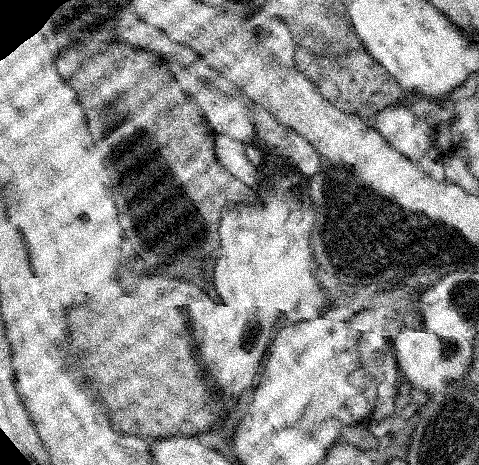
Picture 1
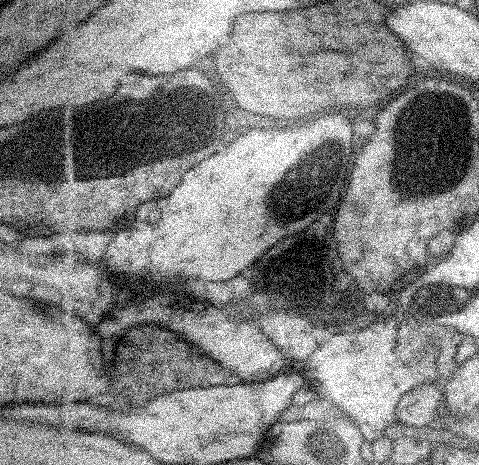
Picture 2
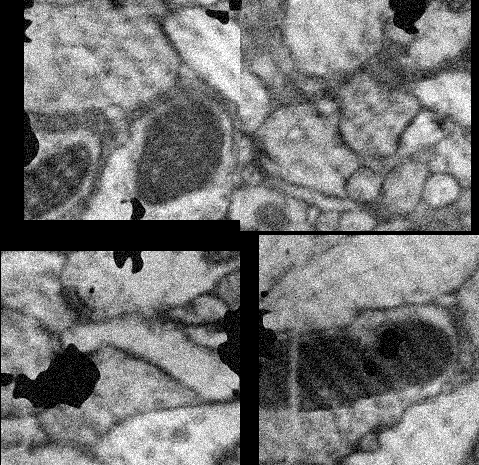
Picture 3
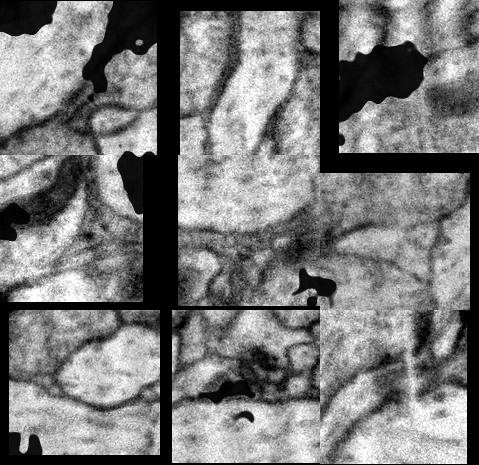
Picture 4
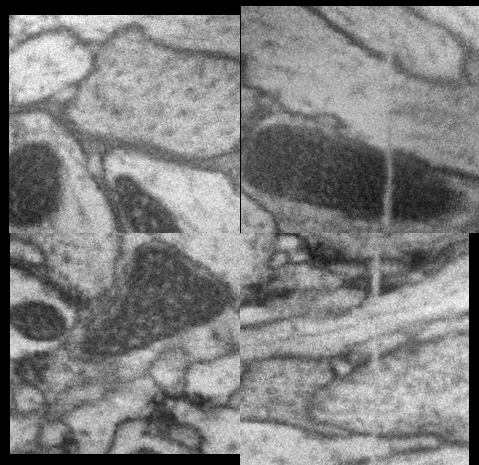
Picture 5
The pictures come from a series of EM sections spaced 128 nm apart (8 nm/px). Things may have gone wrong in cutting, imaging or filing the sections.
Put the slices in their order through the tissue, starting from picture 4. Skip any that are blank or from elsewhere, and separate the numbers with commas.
4, 3, 2, 5, 1

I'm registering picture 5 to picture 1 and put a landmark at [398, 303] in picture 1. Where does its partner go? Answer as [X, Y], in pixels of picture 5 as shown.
[87, 270]

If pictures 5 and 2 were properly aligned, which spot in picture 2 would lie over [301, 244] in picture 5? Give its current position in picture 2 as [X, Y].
[143, 212]

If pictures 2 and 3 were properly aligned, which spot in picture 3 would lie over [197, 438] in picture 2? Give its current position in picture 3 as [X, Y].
[152, 457]

